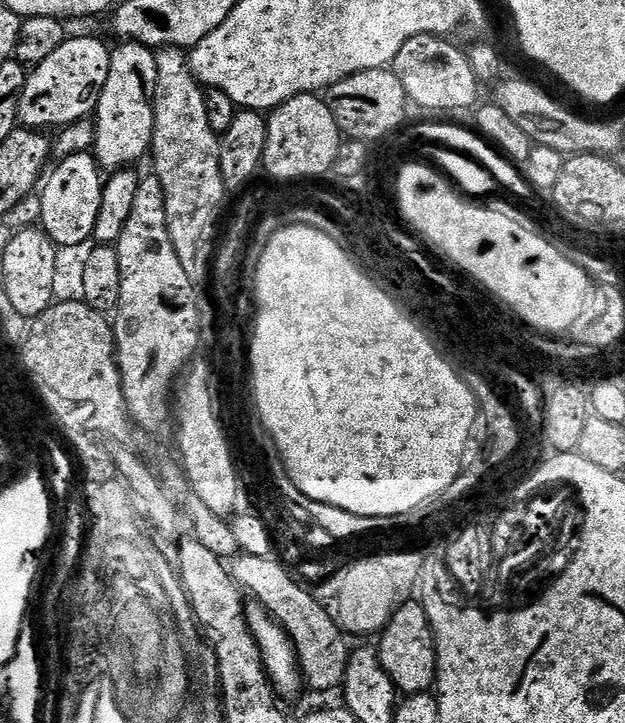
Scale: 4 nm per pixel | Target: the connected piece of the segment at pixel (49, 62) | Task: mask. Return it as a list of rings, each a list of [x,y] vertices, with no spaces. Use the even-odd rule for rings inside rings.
[[[76,36],[73,38],[65,39],[62,46],[58,46],[58,50],[54,50],[54,54],[50,54],[50,58],[46,58],[46,62],[42,62],[37,68],[31,69],[28,73],[28,81],[26,86],[22,90],[20,95],[20,101],[18,102],[18,121],[23,127],[31,128],[33,130],[49,130],[48,128],[53,128],[53,130],[59,130],[67,126],[67,124],[73,124],[79,120],[87,120],[96,111],[96,103],[100,100],[100,95],[102,94],[102,86],[106,86],[106,78],[110,74],[110,58],[112,53],[110,51],[109,45],[104,45],[102,41],[95,40],[92,36]]]

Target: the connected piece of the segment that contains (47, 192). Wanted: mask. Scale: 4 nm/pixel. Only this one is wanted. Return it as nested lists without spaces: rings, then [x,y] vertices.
[[[91,151],[68,156],[55,166],[56,169],[53,167],[47,173],[38,192],[38,197],[40,196],[38,224],[43,228],[44,233],[52,239],[57,249],[76,248],[79,244],[86,243],[87,240],[91,241],[96,235],[98,210],[102,210],[102,194],[106,180]]]

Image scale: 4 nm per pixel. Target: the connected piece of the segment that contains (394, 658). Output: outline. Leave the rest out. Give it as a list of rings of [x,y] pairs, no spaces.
[[[413,598],[402,605],[379,633],[380,661],[390,674],[397,693],[416,696],[428,692],[436,683],[436,637],[434,624],[419,599]]]

